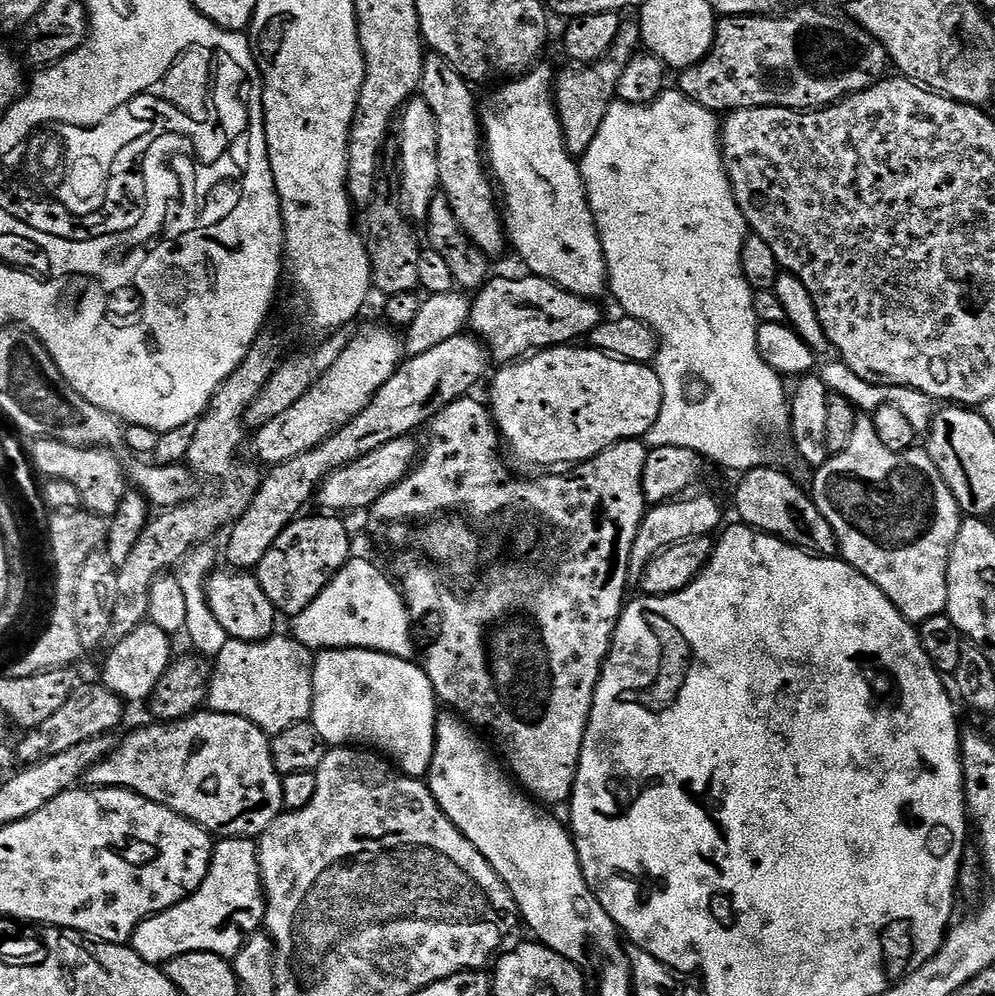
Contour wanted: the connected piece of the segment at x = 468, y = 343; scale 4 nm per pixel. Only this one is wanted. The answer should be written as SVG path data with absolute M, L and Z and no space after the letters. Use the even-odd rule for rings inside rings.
M472 334L446 338L446 342L434 346L434 350L426 350L426 354L408 356L390 380L370 398L369 405L346 426L342 426L340 430L331 434L320 445L306 450L304 454L298 454L297 457L290 458L289 461L284 461L267 469L266 475L261 479L260 486L256 489L254 498L246 510L246 514L242 514L242 518L238 518L227 533L227 536L229 535L228 545L225 546L224 552L222 548L223 559L224 556L228 559L227 567L232 570L256 569L262 562L262 558L266 558L266 550L270 550L270 546L274 546L278 534L282 534L282 530L286 530L286 526L301 515L304 509L300 508L307 506L308 499L313 499L314 493L328 475L346 467L347 464L358 461L364 455L386 446L388 442L393 442L394 439L412 436L416 432L414 431L415 428L421 427L420 429L423 429L442 409L450 406L450 402L461 400L463 396L469 395L473 391L471 388L483 378L484 367L487 364L490 364L490 353L483 343Z

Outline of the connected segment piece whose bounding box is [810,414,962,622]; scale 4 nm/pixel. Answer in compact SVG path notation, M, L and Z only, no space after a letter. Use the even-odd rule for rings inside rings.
M857 415L852 433L841 452L829 455L828 461L812 475L810 495L822 510L826 522L836 535L839 555L854 570L858 570L906 617L919 622L926 618L945 615L948 607L948 559L958 530L962 513L954 494L946 486L942 474L928 457L927 451L913 446L905 452L895 452L882 446L874 430L871 415Z

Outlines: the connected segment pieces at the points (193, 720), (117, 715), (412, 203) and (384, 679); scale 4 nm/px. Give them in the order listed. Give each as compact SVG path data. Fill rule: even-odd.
M201 710L187 716L185 720L175 722L152 722L149 728L136 728L124 741L120 740L111 753L104 760L100 760L88 772L84 774L83 783L89 789L93 788L126 788L130 792L137 792L142 798L146 798L155 804L166 806L174 810L180 816L192 820L198 826L202 826L213 837L225 840L237 838L259 838L264 831L279 818L280 813L285 811L282 802L282 778L274 770L274 758L270 758L270 746L272 745L269 733L264 732L257 724L250 722L241 716L226 714L225 712L213 712Z
M101 683L77 685L66 704L53 717L23 735L25 738L18 748L16 747L15 757L19 763L29 766L70 750L82 742L107 735L115 731L114 728L121 722L123 707L125 708L123 700Z
M413 98L404 105L402 115L398 120L398 128L399 124L398 181L403 195L403 209L407 213L409 221L417 222L416 220L420 220L420 222L424 222L428 218L430 202L438 195L440 187L440 179L438 178L438 126L434 122L434 114L430 110L430 106L426 106L423 98Z
M330 648L315 657L312 665L312 685L314 695L310 722L325 744L375 746L404 775L427 777L436 745L438 701L430 678L419 663L369 648Z

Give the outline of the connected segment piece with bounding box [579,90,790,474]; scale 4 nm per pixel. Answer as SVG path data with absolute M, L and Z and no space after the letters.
M668 90L665 91L663 96L660 96L652 104L621 104L619 102L612 103L611 106L606 110L606 118L602 118L602 126L598 126L598 135L594 138L594 142L590 142L590 146L584 151L582 159L579 161L580 174L584 177L584 189L588 195L588 205L592 211L592 217L596 223L596 232L600 235L600 241L602 242L602 250L604 251L604 257L606 258L606 266L608 267L608 288L610 292L616 295L616 300L620 303L619 311L625 316L633 316L639 320L645 320L649 326L656 331L657 336L660 338L660 349L656 351L656 359L654 361L654 367L658 378L662 382L662 394L664 395L664 405L662 410L658 414L658 418L654 422L654 426L649 432L642 438L645 445L649 449L653 448L665 448L666 446L674 446L675 448L685 448L686 450L694 450L698 455L705 461L717 464L720 468L729 468L730 471L736 472L735 474L743 474L749 472L752 468L762 468L769 463L768 460L768 432L764 428L769 428L774 435L780 436L789 431L788 418L790 415L790 408L787 403L780 404L780 399L785 399L786 388L784 392L785 381L782 379L780 373L776 372L770 366L766 366L766 362L762 362L762 358L758 354L756 349L756 326L757 319L752 309L752 294L753 290L750 285L746 282L746 278L742 274L742 246L744 245L744 237L749 235L750 229L747 224L744 223L744 215L742 210L738 206L738 202L734 198L732 193L732 187L730 186L730 178L726 174L724 169L724 149L720 147L720 129L722 127L722 120L717 113L709 110L709 108L703 108L698 106L698 102L694 102L690 98L680 95L679 91Z

